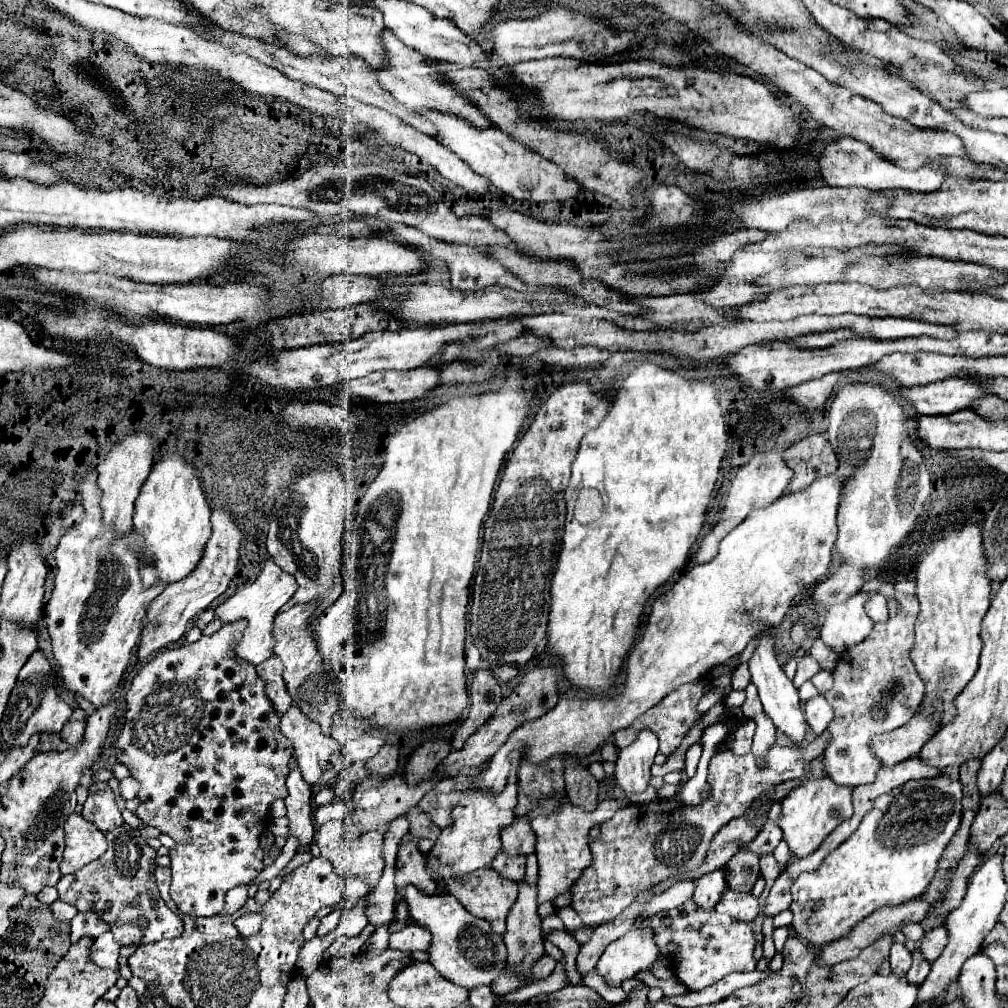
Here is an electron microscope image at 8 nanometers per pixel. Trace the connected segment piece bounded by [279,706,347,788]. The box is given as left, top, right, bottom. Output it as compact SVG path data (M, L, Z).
M291 706L289 712L285 712L285 716L281 718L279 728L281 728L281 732L289 738L291 746L293 746L293 756L295 756L295 760L297 760L297 764L299 764L299 770L301 770L301 774L303 774L303 780L305 780L309 786L315 786L315 788L327 786L331 778L335 778L341 770L345 770L347 762L345 762L345 758L341 756L339 744L337 744L333 738L321 734L319 726L317 726L313 720L305 718L303 712L297 710L297 706Z

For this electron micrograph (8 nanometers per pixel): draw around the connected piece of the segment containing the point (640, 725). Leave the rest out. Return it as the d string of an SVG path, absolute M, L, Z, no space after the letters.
M701 678L693 684L683 684L679 688L675 688L673 692L669 692L657 706L653 706L649 712L645 712L643 716L639 716L629 728L623 728L621 732L617 732L617 736L613 736L617 748L625 748L627 744L631 744L635 740L635 736L641 732L641 730L651 730L657 734L659 738L659 752L665 754L665 756L671 756L679 750L683 738L687 736L687 732L695 726L695 722L701 722L703 718L703 712L697 710L697 702L713 690L713 678Z

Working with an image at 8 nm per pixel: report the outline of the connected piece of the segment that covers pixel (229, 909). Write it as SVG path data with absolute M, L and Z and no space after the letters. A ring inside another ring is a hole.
M241 885L237 888L233 888L229 894L227 894L227 900L225 900L225 906L223 906L223 912L221 916L229 916L229 914L235 914L239 908L245 906L248 897L248 886Z

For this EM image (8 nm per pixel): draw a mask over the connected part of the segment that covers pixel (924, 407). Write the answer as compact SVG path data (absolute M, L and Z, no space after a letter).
M947 378L923 386L901 388L901 394L915 408L915 412L929 416L969 408L975 398L987 396L987 392L981 392L977 384L969 384L969 380L963 378Z

